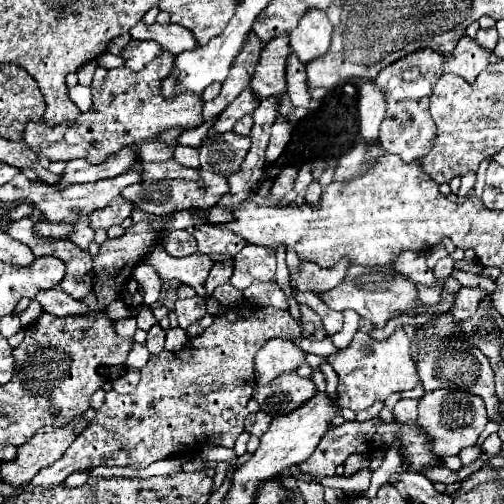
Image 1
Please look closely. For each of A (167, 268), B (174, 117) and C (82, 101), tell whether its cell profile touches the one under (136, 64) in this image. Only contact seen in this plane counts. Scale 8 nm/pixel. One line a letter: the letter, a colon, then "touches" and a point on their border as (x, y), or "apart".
A: apart
B: touches (143, 67)
C: apart

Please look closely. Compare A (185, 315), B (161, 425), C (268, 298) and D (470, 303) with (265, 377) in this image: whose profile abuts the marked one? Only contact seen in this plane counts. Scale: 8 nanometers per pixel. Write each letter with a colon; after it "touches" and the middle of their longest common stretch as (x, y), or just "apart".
A: apart
B: touches (260, 348)
C: apart
D: apart

